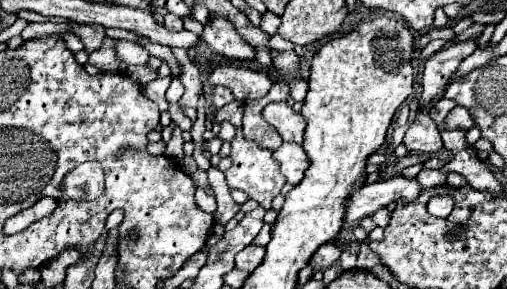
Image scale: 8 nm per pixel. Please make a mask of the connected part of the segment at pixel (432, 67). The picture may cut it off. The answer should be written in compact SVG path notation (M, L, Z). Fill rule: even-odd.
M468 39L468 41L458 41L454 45L448 45L434 53L426 65L424 65L424 77L422 77L422 95L420 95L420 111L432 103L438 95L446 91L446 85L452 77L452 73L458 69L462 59L472 55L476 51L476 41L478 39Z

